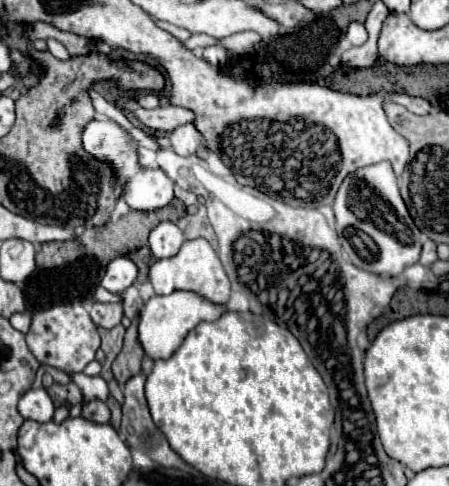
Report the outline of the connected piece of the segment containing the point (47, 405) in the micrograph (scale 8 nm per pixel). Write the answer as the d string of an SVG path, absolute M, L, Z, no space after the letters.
M43 387L41 389L29 389L19 401L19 413L25 419L45 423L45 421L51 421L53 411L55 411L55 405Z

